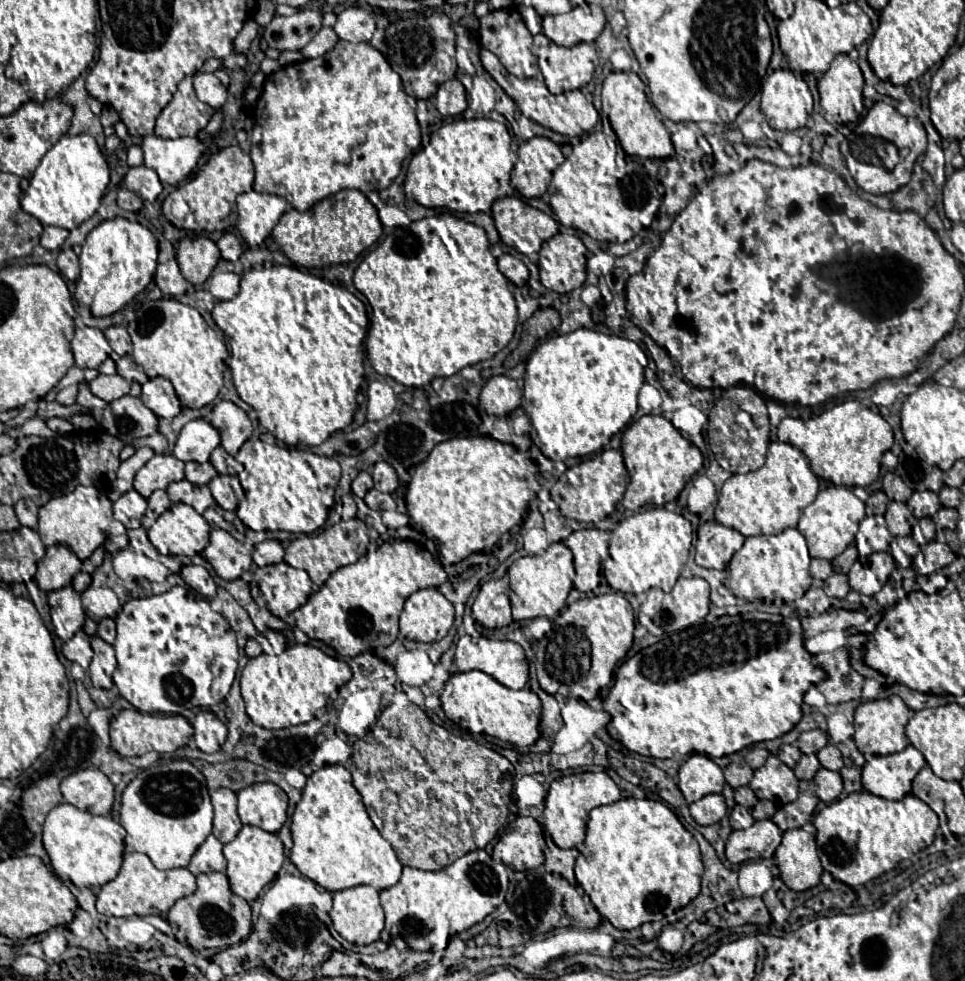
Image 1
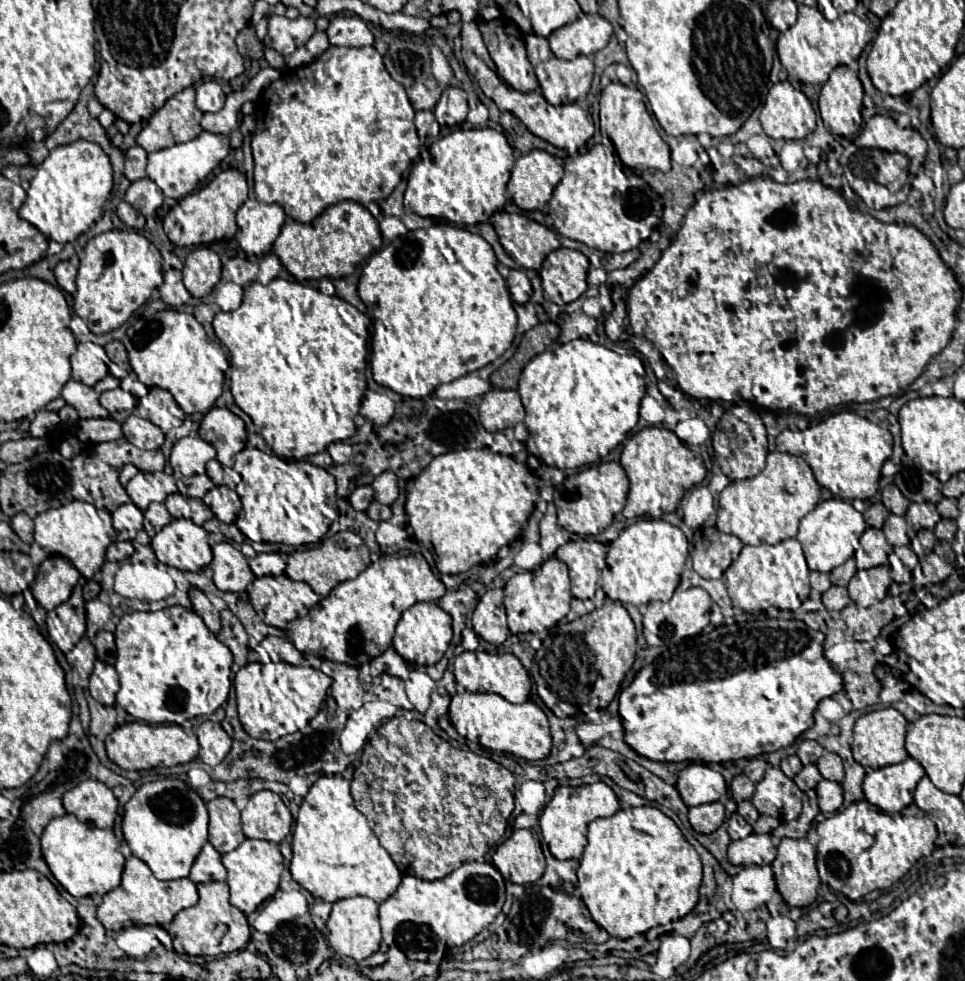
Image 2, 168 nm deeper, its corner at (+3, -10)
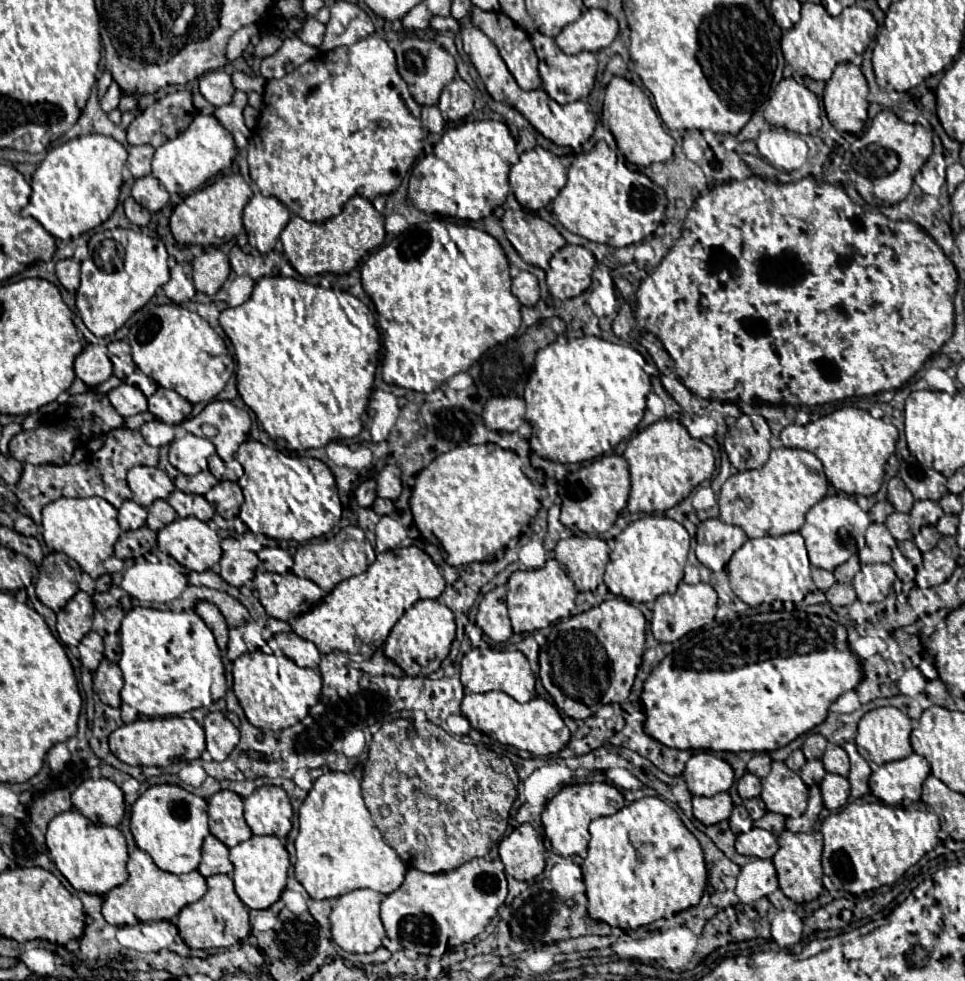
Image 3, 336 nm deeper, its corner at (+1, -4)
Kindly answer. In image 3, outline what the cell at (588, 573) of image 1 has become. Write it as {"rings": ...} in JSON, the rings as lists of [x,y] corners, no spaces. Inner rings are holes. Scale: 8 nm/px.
{"rings":[[[600,537],[560,539],[554,549],[554,559],[566,567],[578,591],[596,591],[603,583],[608,545]]]}

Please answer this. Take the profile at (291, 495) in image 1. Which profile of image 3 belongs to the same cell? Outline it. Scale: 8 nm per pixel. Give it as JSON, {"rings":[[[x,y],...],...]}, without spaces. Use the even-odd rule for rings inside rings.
{"rings":[[[254,439],[240,445],[236,459],[244,467],[238,483],[232,482],[244,502],[238,517],[252,533],[284,541],[308,541],[326,535],[340,521],[342,505],[334,475],[326,463],[312,457],[290,457]]]}

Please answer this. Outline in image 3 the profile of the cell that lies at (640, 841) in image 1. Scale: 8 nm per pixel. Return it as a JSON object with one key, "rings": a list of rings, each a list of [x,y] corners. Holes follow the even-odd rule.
{"rings":[[[644,797],[634,801],[614,815],[598,817],[590,823],[590,843],[588,855],[582,863],[588,913],[596,921],[604,921],[610,927],[638,929],[658,919],[668,919],[688,907],[700,903],[706,887],[706,863],[698,839],[686,829],[678,813],[664,803],[660,797]]]}

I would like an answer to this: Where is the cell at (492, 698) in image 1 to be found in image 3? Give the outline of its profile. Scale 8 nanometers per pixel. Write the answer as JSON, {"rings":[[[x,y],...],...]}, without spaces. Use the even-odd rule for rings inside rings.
{"rings":[[[466,691],[462,699],[462,715],[470,721],[476,731],[496,739],[502,745],[512,745],[516,749],[530,751],[536,757],[558,753],[566,747],[570,739],[570,731],[564,725],[558,709],[542,697],[534,697],[528,703],[518,703],[504,691],[488,691],[480,695]]]}

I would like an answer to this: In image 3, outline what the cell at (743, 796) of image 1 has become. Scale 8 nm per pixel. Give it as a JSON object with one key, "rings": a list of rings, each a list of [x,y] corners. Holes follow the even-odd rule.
{"rings":[[[760,797],[746,799],[746,801],[744,801],[744,807],[748,809],[748,813],[750,813],[750,817],[752,817],[752,819],[760,819],[760,817],[766,813],[766,805],[762,803],[762,799],[760,799]]]}

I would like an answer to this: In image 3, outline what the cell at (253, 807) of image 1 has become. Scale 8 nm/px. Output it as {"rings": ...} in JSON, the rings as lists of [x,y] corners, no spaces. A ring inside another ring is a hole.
{"rings":[[[262,785],[244,799],[244,819],[254,835],[274,835],[286,839],[292,829],[292,805],[284,789]]]}

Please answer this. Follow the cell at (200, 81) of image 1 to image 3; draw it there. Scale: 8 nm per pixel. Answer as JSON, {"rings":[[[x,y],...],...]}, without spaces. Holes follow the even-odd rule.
{"rings":[[[212,71],[212,73],[206,73],[200,77],[200,83],[198,83],[198,89],[202,93],[202,97],[212,103],[214,107],[220,107],[220,105],[228,105],[232,101],[232,95],[234,95],[234,87],[232,87],[232,81],[230,81],[230,75],[226,71]]]}

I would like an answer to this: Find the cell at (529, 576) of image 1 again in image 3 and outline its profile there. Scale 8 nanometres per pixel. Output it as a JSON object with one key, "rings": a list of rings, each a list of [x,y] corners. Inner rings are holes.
{"rings":[[[548,559],[542,569],[532,571],[514,571],[508,579],[508,615],[514,627],[514,633],[532,633],[544,629],[550,623],[568,617],[574,609],[574,599],[578,591],[572,579],[566,575],[562,565],[556,559]]]}

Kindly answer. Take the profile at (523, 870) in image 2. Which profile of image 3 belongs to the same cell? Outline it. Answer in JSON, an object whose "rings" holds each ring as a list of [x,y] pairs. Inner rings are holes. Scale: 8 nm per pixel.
{"rings":[[[524,823],[500,841],[500,859],[514,879],[534,879],[544,871],[544,841],[538,831]]]}

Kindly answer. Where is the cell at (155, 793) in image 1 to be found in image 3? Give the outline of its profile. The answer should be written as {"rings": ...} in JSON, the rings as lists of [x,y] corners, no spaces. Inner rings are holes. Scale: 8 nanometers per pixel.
{"rings":[[[152,785],[148,787],[130,809],[130,831],[136,845],[146,851],[154,863],[168,873],[190,873],[200,863],[202,841],[208,831],[208,803],[204,797],[190,793],[178,785]]]}

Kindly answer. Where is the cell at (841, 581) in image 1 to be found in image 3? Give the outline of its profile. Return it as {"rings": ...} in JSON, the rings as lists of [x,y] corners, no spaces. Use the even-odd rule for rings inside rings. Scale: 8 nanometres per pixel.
{"rings":[[[834,583],[832,589],[826,591],[826,599],[832,605],[850,605],[856,601],[856,591],[852,585],[846,583]]]}

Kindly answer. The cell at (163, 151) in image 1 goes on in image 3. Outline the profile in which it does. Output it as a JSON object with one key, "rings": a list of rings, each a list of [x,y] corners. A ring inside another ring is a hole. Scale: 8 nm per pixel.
{"rings":[[[196,115],[184,133],[156,149],[152,159],[152,175],[166,187],[168,193],[188,195],[214,175],[230,169],[234,155],[236,145],[230,131],[226,131],[212,115]]]}

